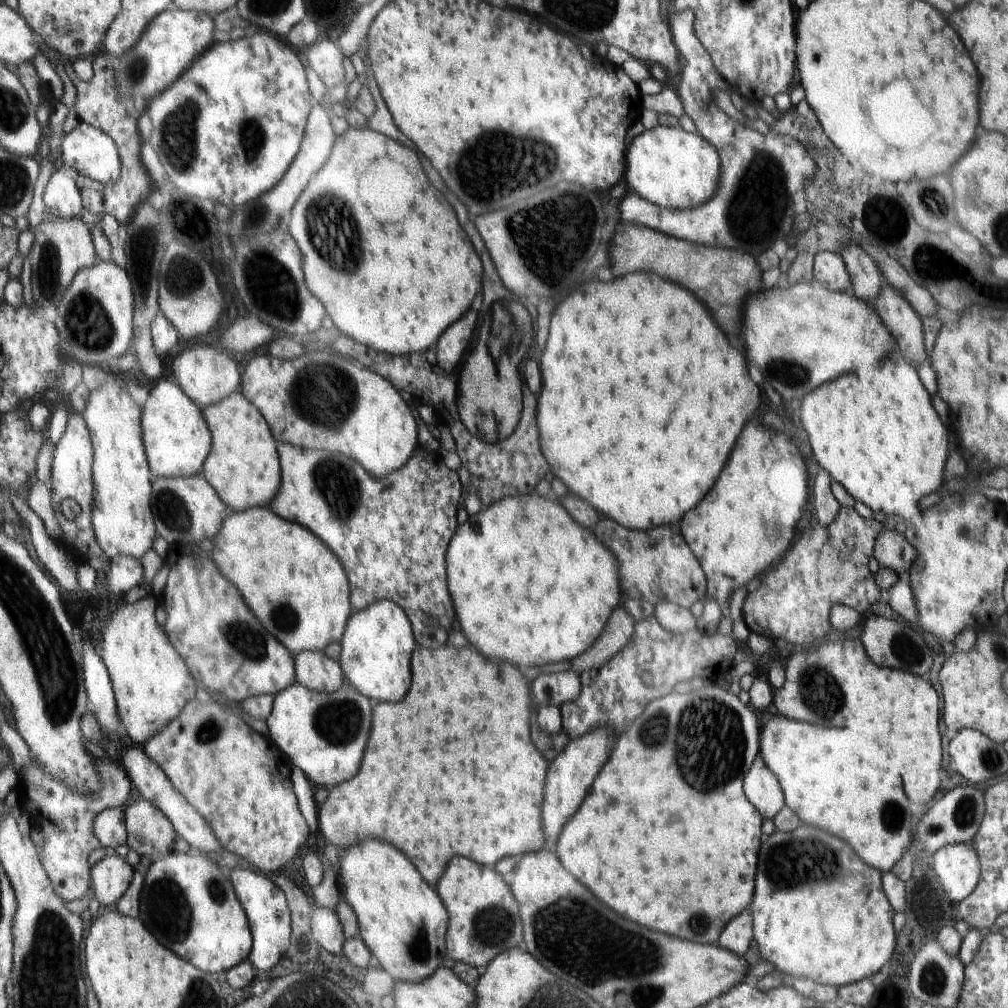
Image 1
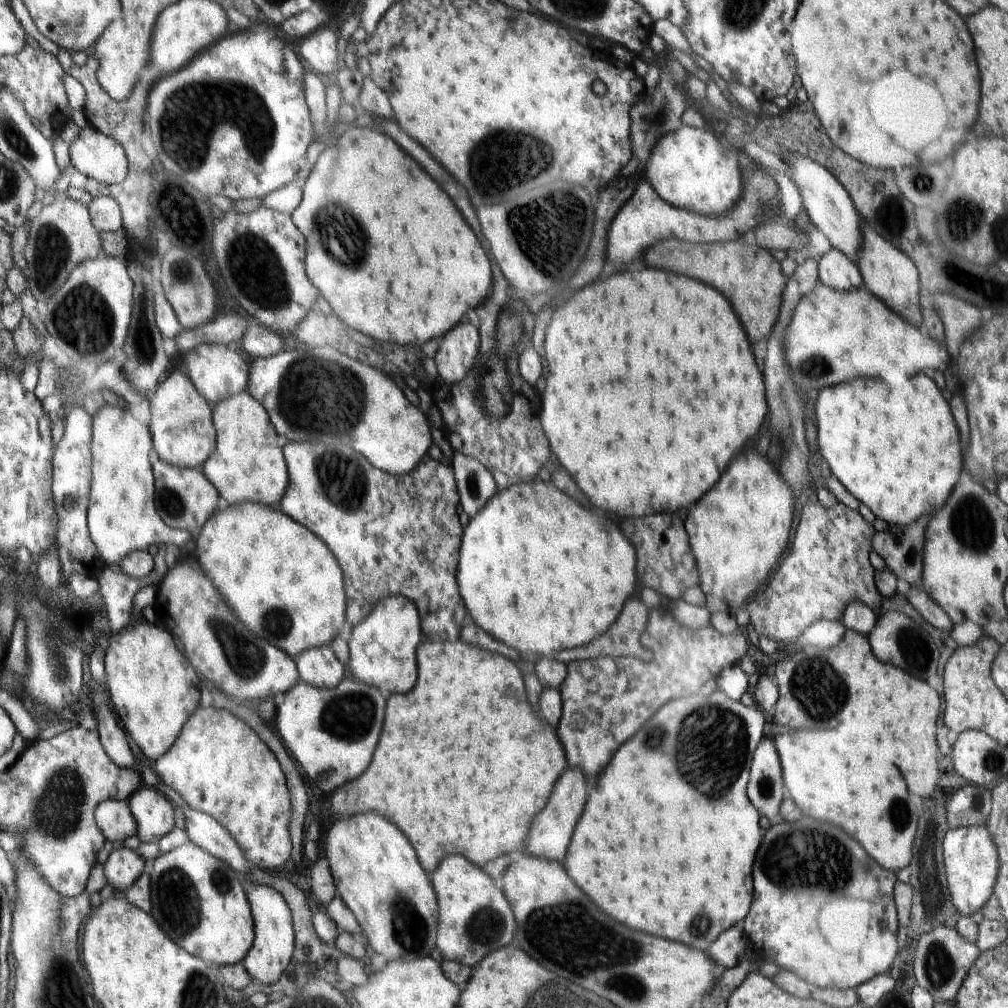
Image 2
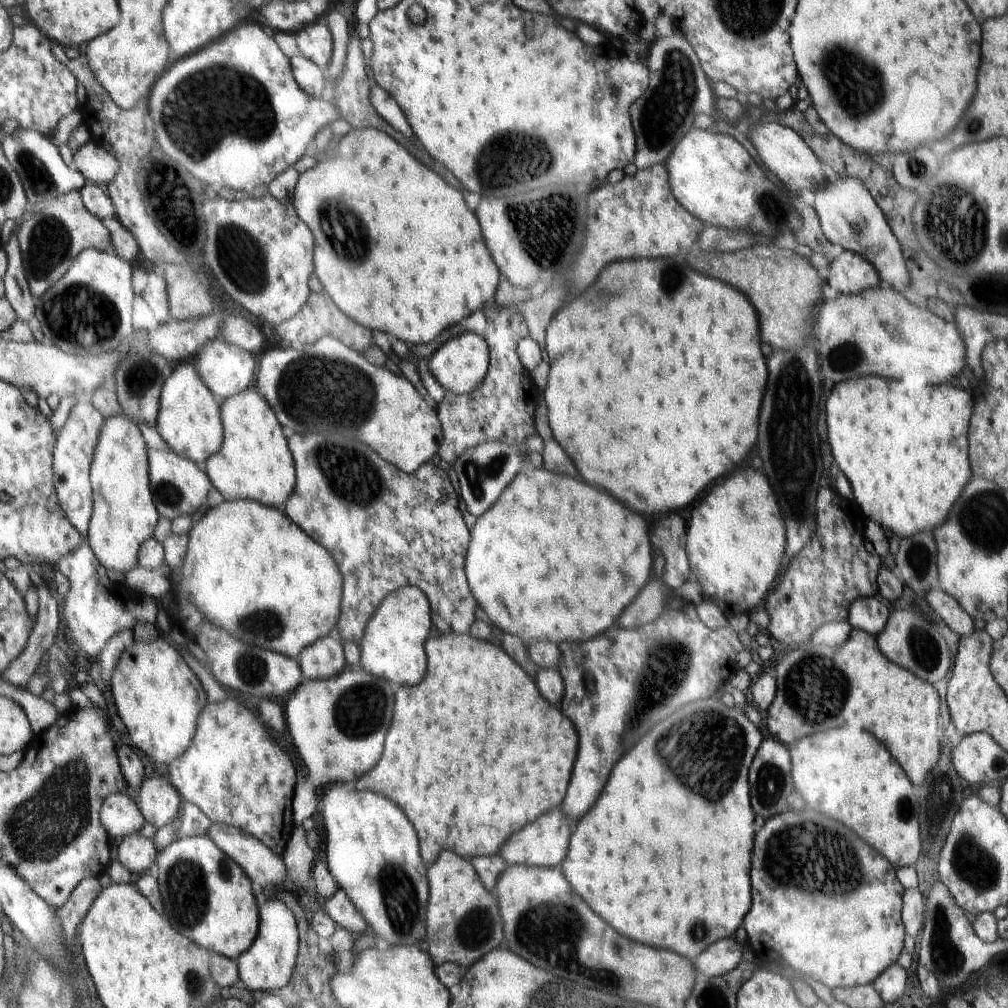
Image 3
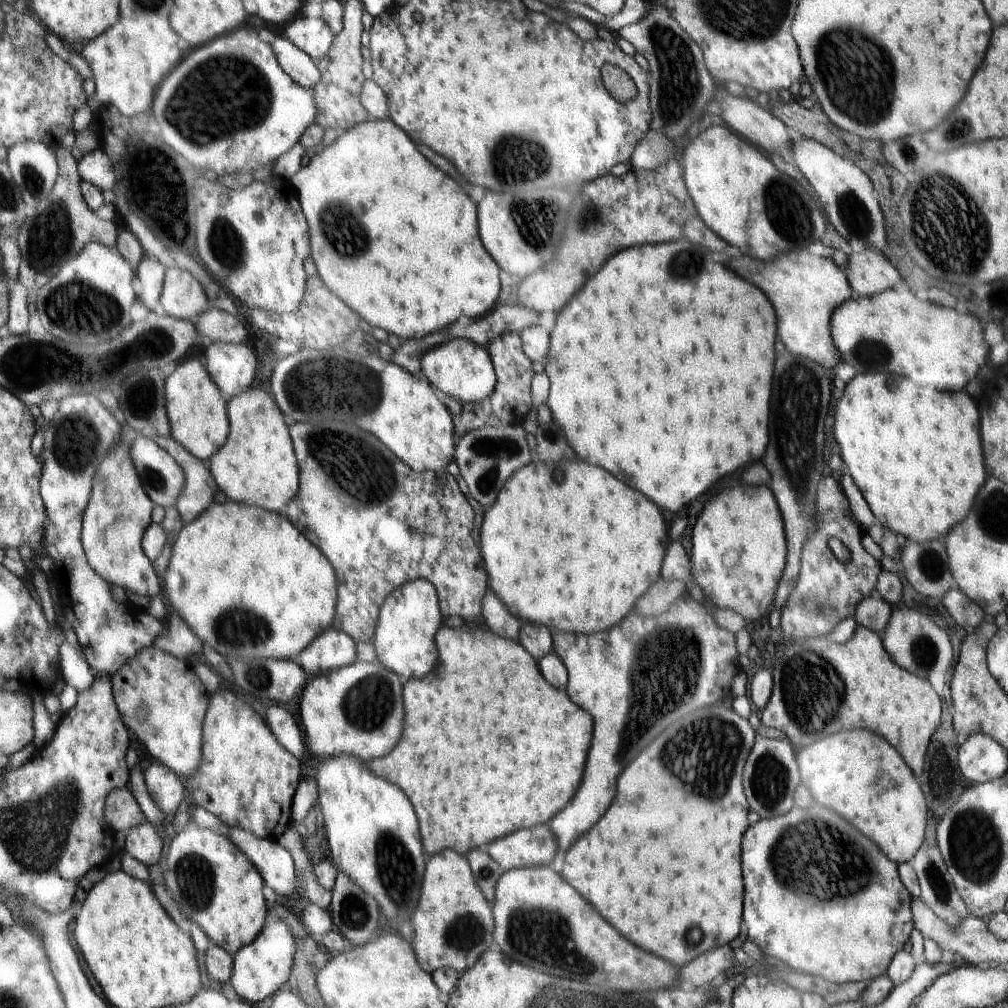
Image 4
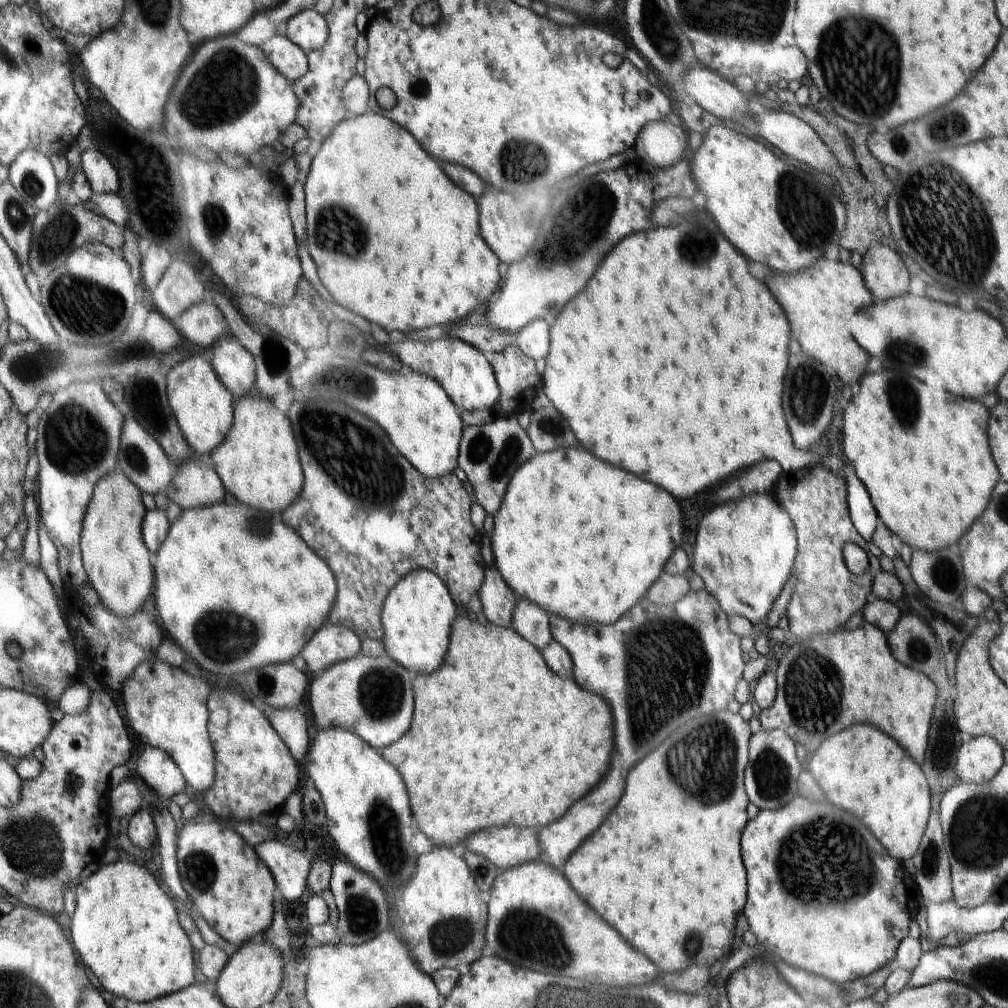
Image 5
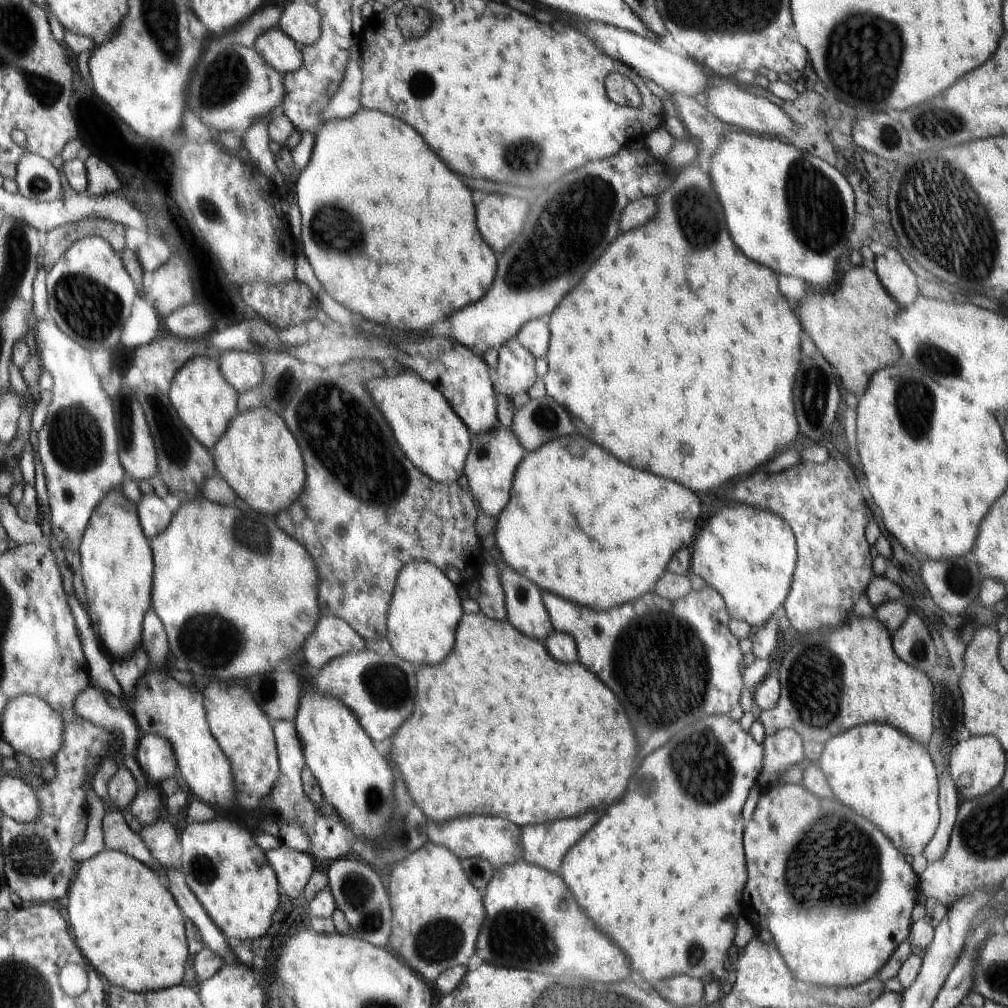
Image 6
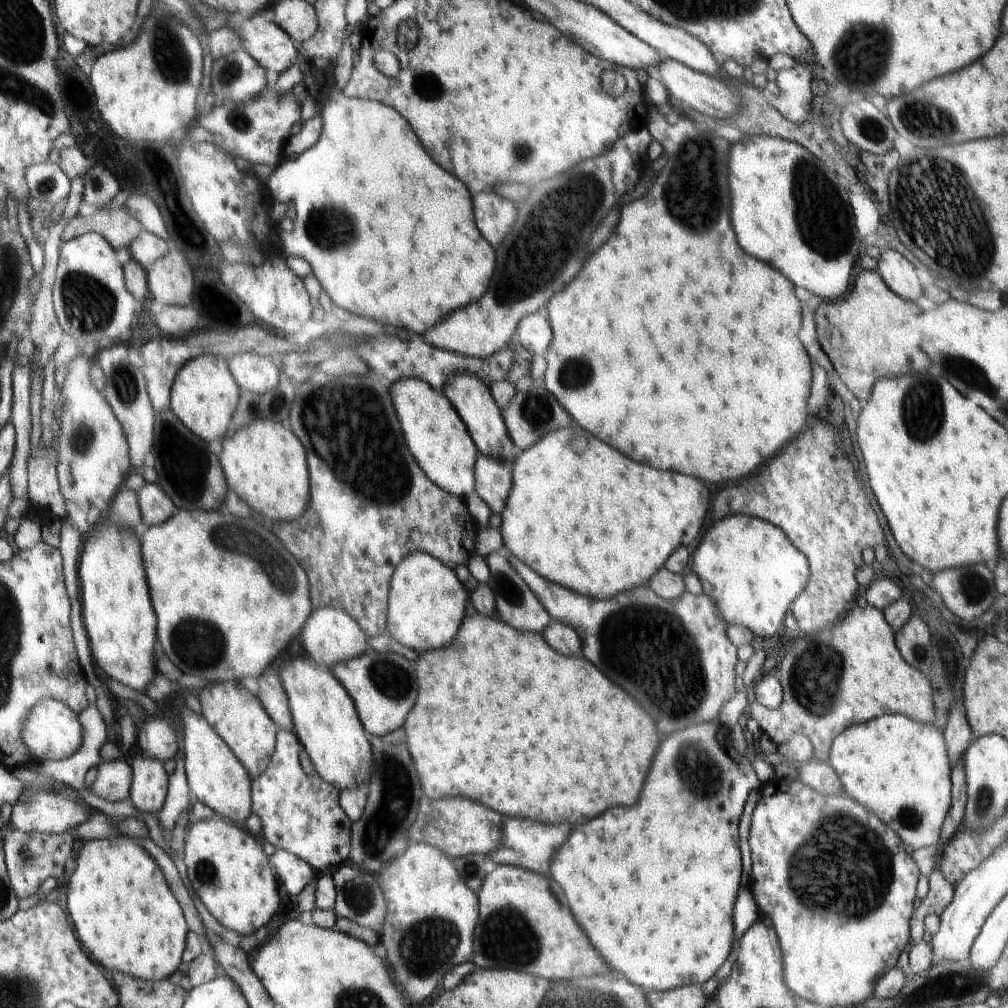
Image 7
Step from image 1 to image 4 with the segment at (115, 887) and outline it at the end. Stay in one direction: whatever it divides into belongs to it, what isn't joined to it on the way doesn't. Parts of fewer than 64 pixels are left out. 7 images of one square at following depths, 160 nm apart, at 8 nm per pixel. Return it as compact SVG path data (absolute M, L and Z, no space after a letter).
M148 820L132 827L125 840L124 852L142 864L152 866L162 858L162 840Z

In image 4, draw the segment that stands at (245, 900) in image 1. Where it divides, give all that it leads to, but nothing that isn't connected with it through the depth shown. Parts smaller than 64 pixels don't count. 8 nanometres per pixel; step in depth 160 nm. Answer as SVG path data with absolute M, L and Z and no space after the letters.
M274 920L266 924L266 930L262 930L256 940L233 955L231 983L234 995L245 998L248 1002L260 1002L267 996L277 994L281 986L292 976L295 952L295 940L286 922Z

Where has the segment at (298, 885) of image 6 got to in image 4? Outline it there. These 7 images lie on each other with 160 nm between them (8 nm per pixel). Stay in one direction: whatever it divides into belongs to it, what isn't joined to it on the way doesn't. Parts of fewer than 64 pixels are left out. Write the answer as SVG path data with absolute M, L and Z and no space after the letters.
M233 828L227 837L244 852L246 858L259 870L266 886L276 894L290 894L297 886L293 856L276 840L258 838L246 829Z

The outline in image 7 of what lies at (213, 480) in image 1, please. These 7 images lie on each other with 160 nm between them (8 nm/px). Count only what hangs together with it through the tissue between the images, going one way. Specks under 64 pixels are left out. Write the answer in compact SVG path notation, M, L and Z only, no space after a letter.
M267 418L256 419L250 425L231 431L224 438L219 461L228 488L232 489L253 511L260 512L269 522L284 521L286 524L302 516L308 506L310 477L306 454L298 438L290 428Z

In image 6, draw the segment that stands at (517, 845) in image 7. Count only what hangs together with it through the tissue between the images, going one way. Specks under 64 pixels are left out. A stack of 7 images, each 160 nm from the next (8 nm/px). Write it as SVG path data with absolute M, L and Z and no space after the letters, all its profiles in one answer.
M588 810L586 814L580 814L578 818L565 818L521 827L522 860L559 874L565 854L596 824L596 820L598 820L598 814L594 810Z

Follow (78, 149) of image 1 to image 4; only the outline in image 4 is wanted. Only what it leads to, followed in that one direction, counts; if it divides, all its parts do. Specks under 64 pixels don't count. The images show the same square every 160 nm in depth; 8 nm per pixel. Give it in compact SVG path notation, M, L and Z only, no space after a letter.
M101 148L84 154L77 160L78 170L82 180L91 182L101 191L112 190L116 180L114 180L114 168L112 162L108 160L109 155L104 154Z

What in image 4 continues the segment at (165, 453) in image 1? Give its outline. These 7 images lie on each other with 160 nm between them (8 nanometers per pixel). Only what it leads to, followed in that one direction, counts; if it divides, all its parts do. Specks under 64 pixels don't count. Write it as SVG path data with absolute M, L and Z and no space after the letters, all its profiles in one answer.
M192 355L180 360L172 374L165 378L166 412L171 436L192 456L206 463L224 446L230 432L226 402L222 400L220 391L201 359Z

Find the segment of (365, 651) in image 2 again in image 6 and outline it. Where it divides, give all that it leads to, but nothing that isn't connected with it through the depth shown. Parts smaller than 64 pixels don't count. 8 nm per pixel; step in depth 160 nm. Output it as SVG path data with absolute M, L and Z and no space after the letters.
M409 562L402 578L398 579L398 590L394 589L394 606L390 606L390 638L392 651L406 662L415 665L442 662L454 648L454 632L463 617L462 604L456 586L433 563Z

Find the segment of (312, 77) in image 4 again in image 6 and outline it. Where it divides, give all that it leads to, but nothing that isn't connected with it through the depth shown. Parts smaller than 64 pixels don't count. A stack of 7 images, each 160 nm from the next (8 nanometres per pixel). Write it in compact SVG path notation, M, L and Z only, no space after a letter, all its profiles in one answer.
M278 27L270 28L258 36L253 48L282 76L297 73L304 65L304 56L299 45Z

